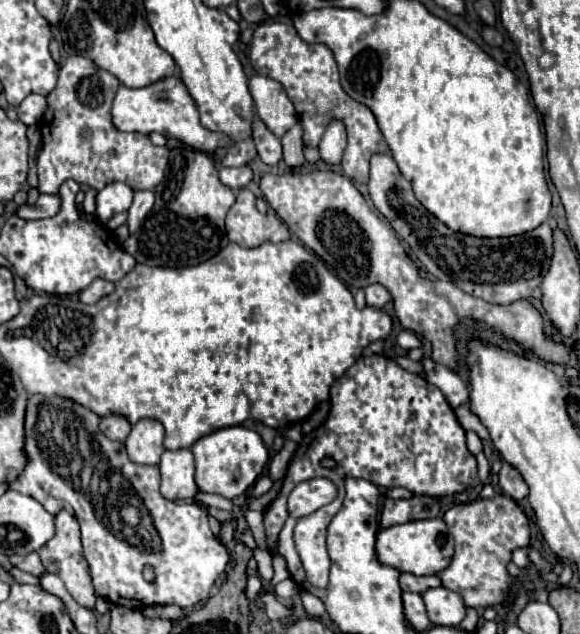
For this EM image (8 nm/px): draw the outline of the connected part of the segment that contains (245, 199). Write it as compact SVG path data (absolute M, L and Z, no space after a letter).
M240 189L236 203L226 215L226 233L232 243L242 247L258 247L264 241L282 243L290 239L286 223L274 213L262 215L256 209L256 195L250 189Z

